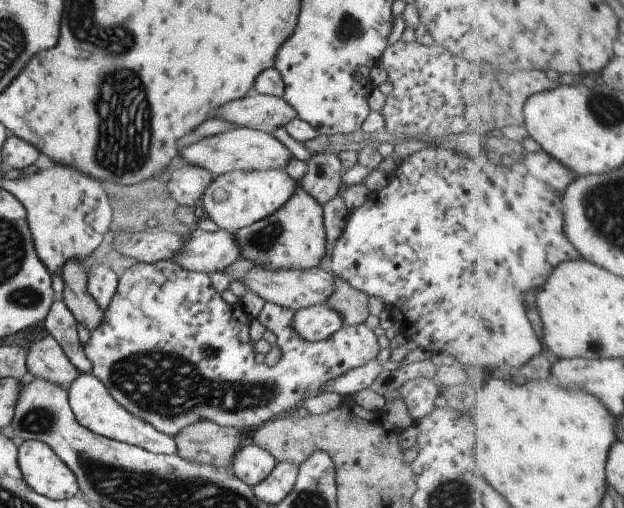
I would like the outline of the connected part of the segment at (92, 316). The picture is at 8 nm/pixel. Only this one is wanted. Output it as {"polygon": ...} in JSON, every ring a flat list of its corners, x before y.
{"polygon":[[70,260,62,268,64,280,63,300,70,309,78,324,88,330,96,330,106,315,106,312,96,304,86,288,88,271,86,265,78,260]]}

